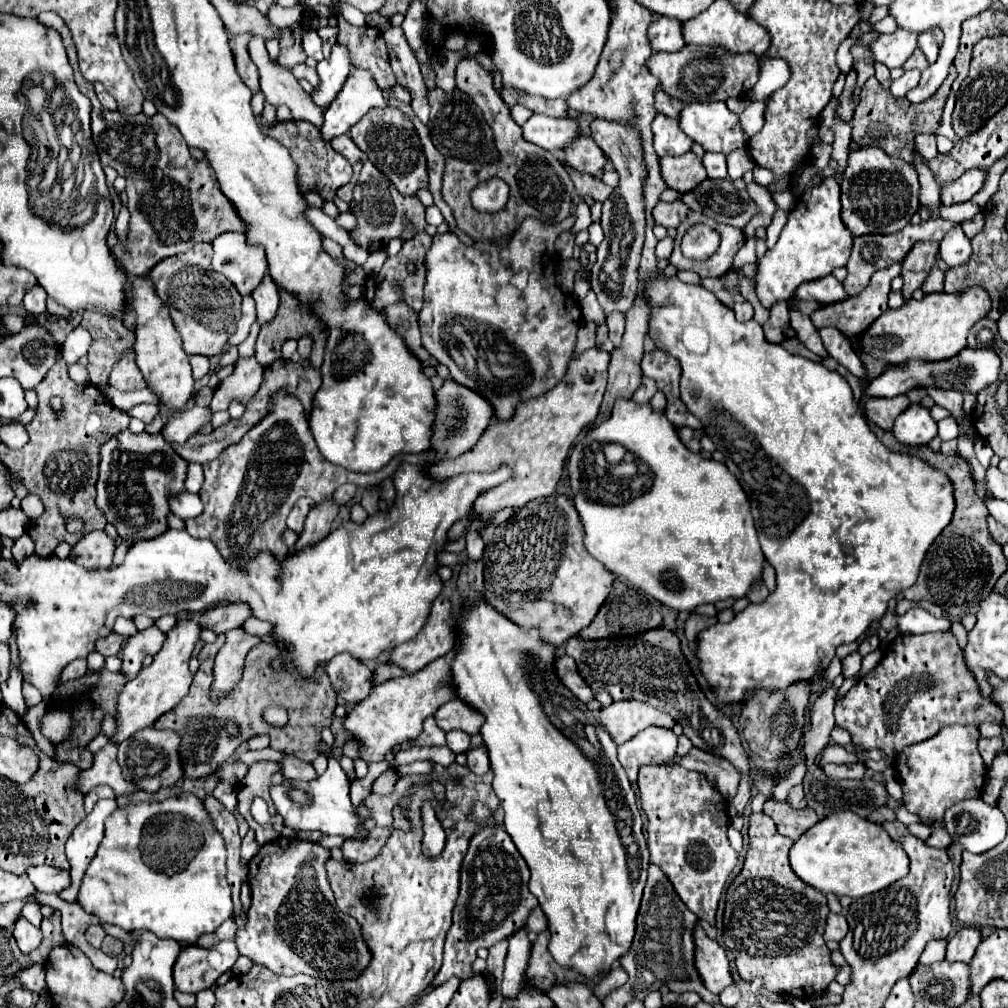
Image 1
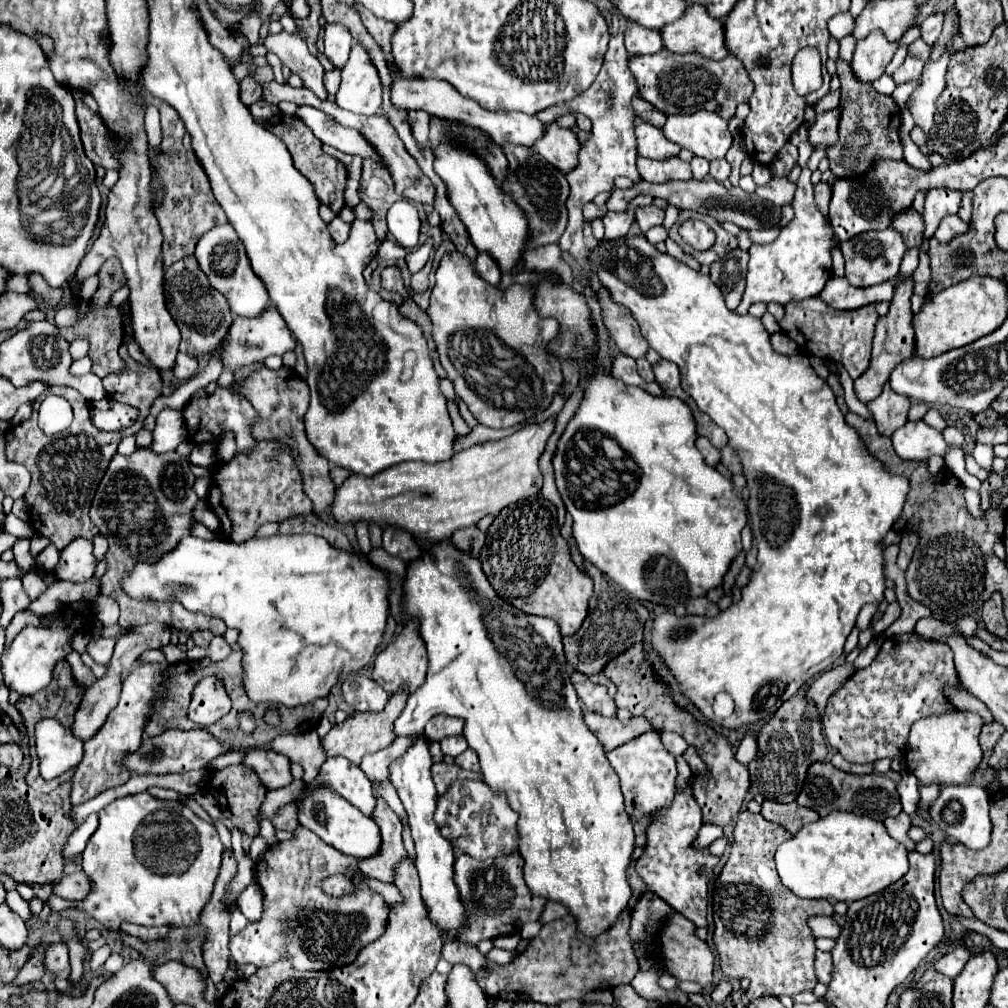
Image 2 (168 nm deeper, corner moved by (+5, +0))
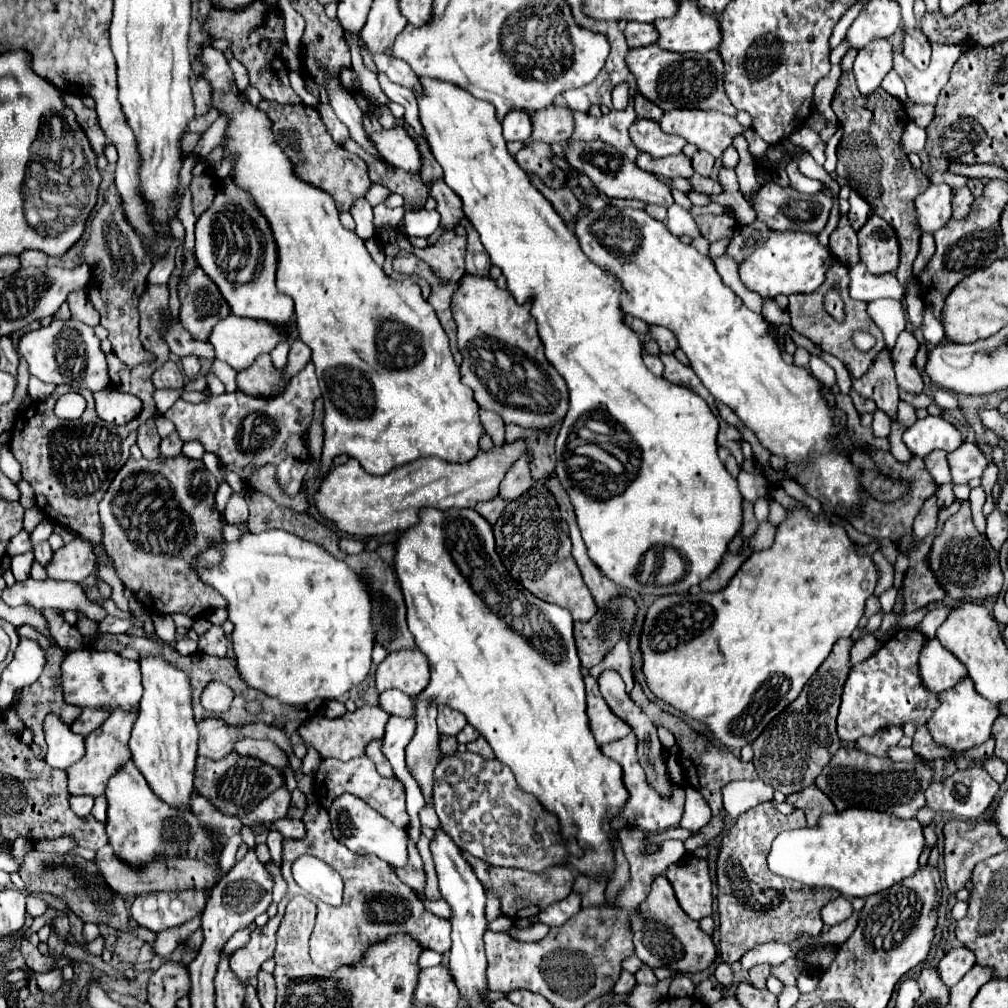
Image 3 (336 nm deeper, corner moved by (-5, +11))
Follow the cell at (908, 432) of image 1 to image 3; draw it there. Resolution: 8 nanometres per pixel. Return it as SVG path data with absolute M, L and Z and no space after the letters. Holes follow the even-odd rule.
M943 417L917 419L913 427L903 433L903 443L915 455L925 459L931 451L955 451L961 445L961 433Z

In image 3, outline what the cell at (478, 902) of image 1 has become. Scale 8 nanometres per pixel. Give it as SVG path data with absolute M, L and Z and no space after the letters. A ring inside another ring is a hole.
M463 852L465 861L469 861L469 865L473 867L477 879L489 887L491 891L495 891L501 899L501 911L505 917L511 919L521 919L521 917L535 917L539 911L543 911L545 907L563 901L571 889L573 889L573 871L569 867L551 867L545 869L543 873L529 873L525 869L503 869L503 867L493 867L477 857L473 857L471 853Z

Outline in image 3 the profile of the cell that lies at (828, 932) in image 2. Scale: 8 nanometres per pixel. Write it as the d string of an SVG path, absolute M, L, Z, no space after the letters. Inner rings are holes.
M837 897L833 901L829 901L823 909L821 909L821 919L825 925L837 925L845 919L849 919L853 913L853 907L851 907L851 901L845 899L845 897Z

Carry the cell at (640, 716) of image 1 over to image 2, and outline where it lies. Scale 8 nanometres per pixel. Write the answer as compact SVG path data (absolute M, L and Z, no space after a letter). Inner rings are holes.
M587 712L585 722L607 750L613 750L649 730L655 730L655 726L645 716L631 716L627 720L617 720L599 716L597 712Z

